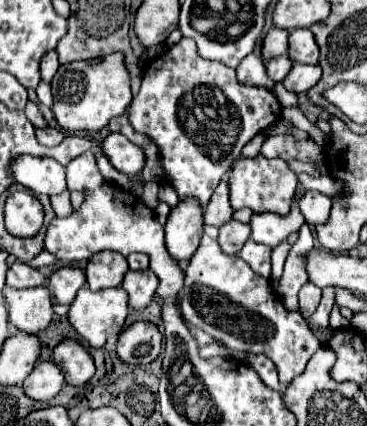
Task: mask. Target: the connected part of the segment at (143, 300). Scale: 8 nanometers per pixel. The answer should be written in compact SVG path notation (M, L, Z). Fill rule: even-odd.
M145 268L145 270L139 270L139 272L129 270L125 274L125 280L123 280L121 286L129 294L129 306L141 310L155 296L157 286L159 286L159 278L155 276L155 272L151 272L151 268Z

